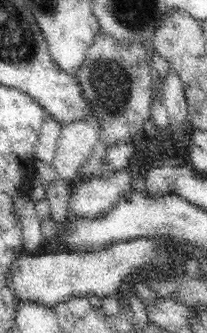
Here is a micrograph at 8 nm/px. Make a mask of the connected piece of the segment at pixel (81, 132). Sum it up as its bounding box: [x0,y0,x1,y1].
[53,119,99,182]

